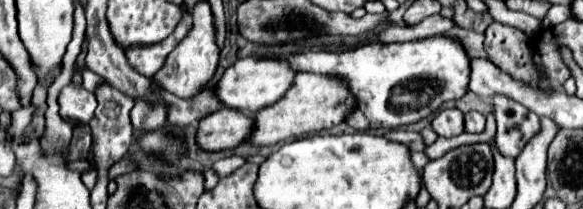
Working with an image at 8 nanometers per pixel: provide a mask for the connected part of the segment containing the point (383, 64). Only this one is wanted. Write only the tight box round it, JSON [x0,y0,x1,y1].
[287,37,469,129]

